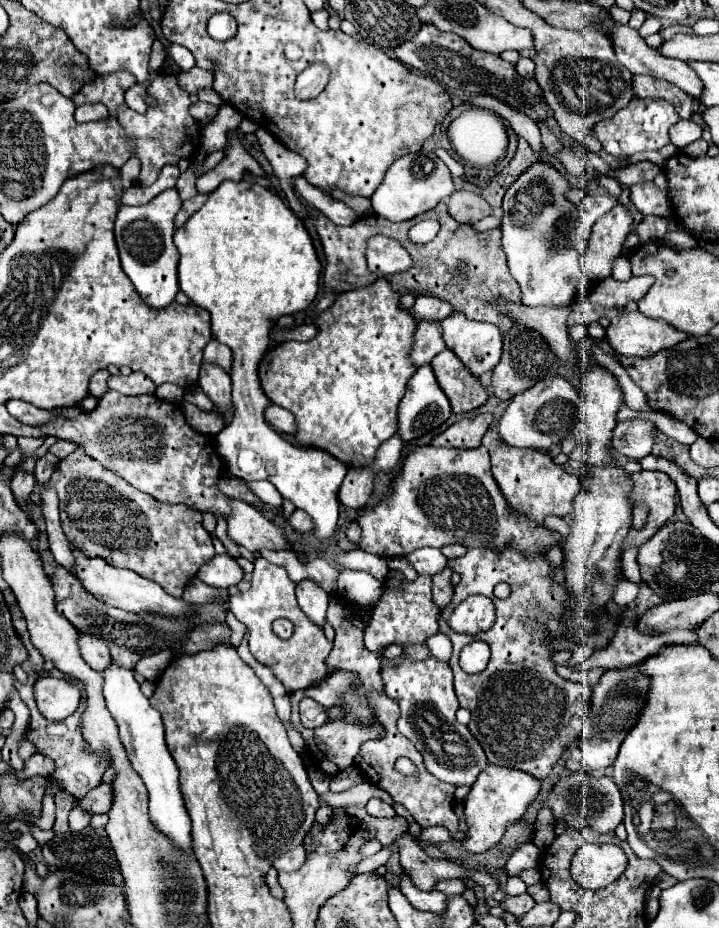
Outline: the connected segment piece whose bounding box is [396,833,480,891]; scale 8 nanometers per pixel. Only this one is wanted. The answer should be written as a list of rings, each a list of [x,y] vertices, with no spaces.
[[[408,833],[396,839],[396,847],[400,849],[400,865],[404,867],[406,875],[416,885],[416,889],[432,891],[438,881],[454,879],[454,877],[476,879],[476,875],[480,875],[476,871],[466,871],[448,859],[434,859],[426,855],[416,843],[416,839],[412,839]]]

